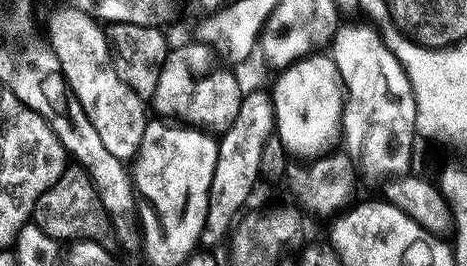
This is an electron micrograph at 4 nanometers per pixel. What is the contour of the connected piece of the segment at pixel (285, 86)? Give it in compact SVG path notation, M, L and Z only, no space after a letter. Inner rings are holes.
M311 54L281 69L277 76L278 81L275 82L274 88L272 87L277 139L281 140L291 157L324 155L334 143L339 143L342 136L342 110L347 93L344 91L343 80L336 62L326 54Z

